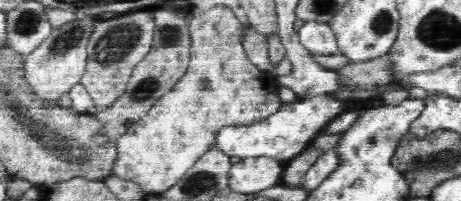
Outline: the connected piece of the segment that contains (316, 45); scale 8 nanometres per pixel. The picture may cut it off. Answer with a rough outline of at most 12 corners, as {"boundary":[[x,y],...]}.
{"boundary":[[308,21],[297,32],[313,55],[339,53],[329,24]]}

